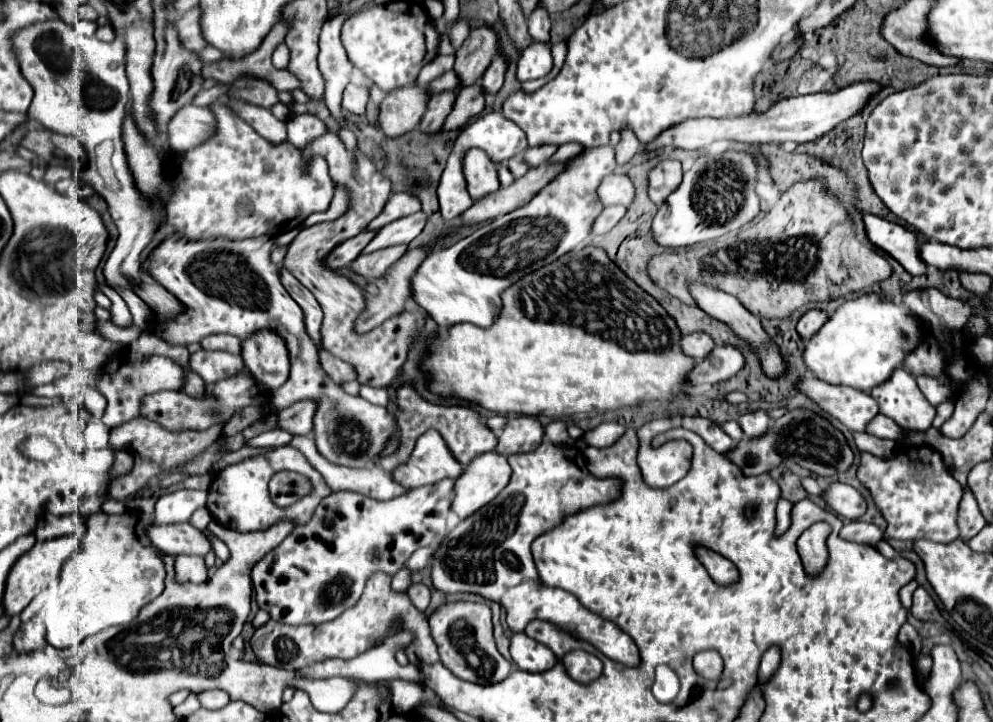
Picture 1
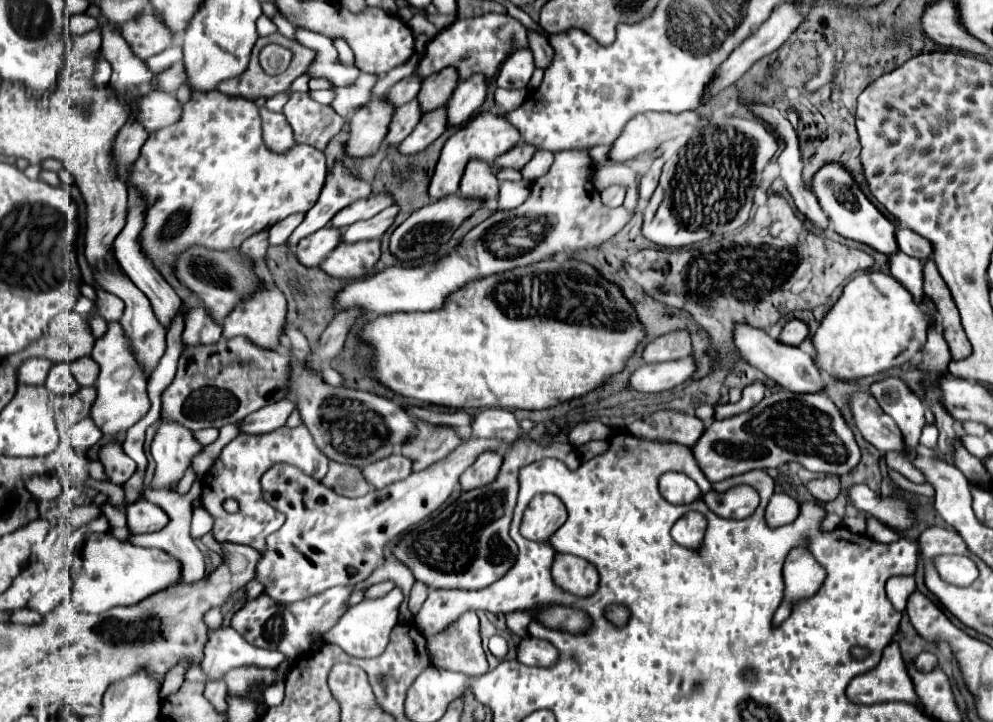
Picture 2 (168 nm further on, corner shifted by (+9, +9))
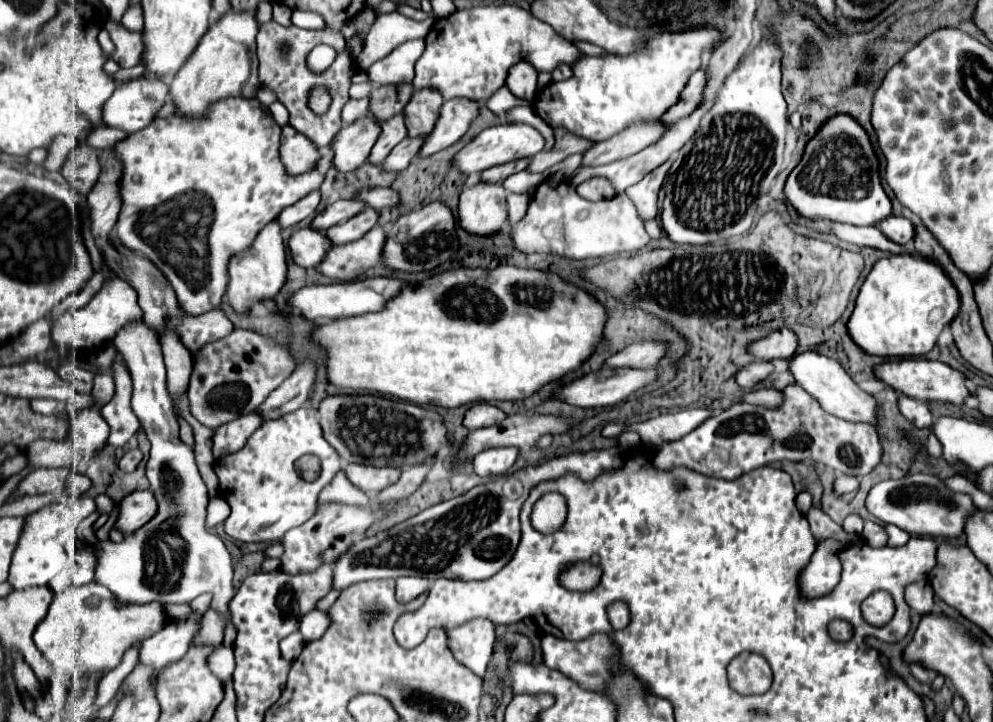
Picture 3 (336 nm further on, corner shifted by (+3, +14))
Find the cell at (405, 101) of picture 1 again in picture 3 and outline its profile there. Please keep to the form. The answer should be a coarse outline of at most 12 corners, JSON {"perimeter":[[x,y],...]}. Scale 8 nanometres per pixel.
{"perimeter":[[370,117],[346,125],[330,145],[336,171],[366,163],[380,125]]}

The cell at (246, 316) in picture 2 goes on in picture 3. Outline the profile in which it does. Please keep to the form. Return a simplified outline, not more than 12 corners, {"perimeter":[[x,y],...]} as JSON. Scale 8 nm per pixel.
{"perimeter":[[278,221],[228,265],[228,297],[238,313],[274,297],[286,281]]}

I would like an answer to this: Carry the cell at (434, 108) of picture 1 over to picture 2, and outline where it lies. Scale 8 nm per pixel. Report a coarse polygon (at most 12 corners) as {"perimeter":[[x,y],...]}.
{"perimeter":[[416,98],[394,112],[386,144],[398,146],[422,118]]}

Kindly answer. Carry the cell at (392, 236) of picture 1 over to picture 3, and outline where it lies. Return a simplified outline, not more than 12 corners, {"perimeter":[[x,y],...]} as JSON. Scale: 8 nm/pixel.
{"perimeter":[[372,207],[324,231],[332,245],[360,239],[378,221]]}

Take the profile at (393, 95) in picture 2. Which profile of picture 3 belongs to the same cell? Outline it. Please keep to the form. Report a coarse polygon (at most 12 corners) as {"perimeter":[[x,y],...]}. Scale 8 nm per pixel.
{"perimeter":[[382,85],[370,95],[378,123],[402,113],[412,85]]}

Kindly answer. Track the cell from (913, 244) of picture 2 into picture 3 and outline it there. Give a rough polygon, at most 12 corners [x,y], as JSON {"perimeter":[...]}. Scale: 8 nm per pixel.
{"perimeter":[[886,217],[880,231],[898,245],[908,245],[914,225],[906,217]]}

